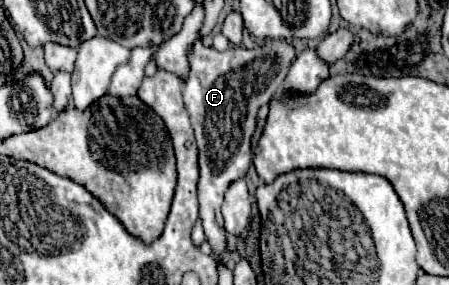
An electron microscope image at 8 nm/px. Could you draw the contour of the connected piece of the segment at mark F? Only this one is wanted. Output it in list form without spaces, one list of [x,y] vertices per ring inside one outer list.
[[[201,40],[191,48],[191,74],[187,82],[183,82],[183,100],[199,146],[199,218],[217,260],[225,250],[221,216],[223,194],[231,182],[245,178],[253,160],[251,138],[257,128],[257,112],[263,104],[269,104],[271,98],[281,94],[291,58],[295,58],[295,50],[285,40],[271,40],[255,50],[235,46],[217,52],[203,46]]]

